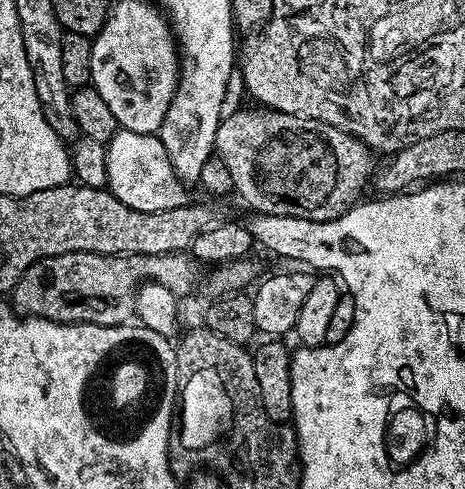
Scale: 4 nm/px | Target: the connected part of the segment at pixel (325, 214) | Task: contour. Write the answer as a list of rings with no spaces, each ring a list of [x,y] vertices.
[[[255,108],[256,110],[236,110],[232,115],[221,117],[220,127],[216,133],[216,144],[214,147],[215,157],[226,164],[230,172],[230,180],[234,180],[234,191],[249,206],[249,211],[257,214],[273,214],[274,216],[298,216],[302,220],[314,220],[315,222],[325,222],[331,218],[342,216],[361,197],[360,185],[364,181],[371,179],[374,174],[373,151],[365,142],[361,142],[352,134],[347,134],[344,130],[339,130],[334,124],[326,124],[317,118],[303,118],[297,114],[280,114],[277,110],[267,108]]]

